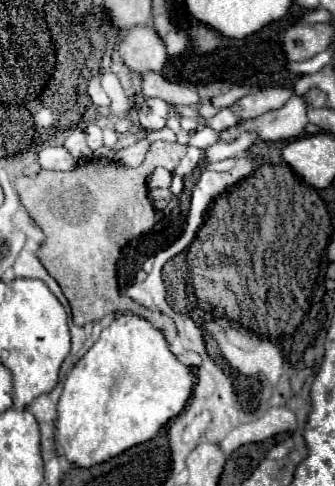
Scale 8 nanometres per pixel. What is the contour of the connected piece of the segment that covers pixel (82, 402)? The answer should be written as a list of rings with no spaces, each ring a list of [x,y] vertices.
[[[134,313],[118,315],[66,377],[64,393],[58,401],[56,421],[58,441],[66,453],[66,459],[80,467],[92,467],[120,455],[138,443],[150,441],[160,431],[160,427],[164,427],[184,409],[192,387],[192,371],[170,351],[166,335],[158,327]]]

